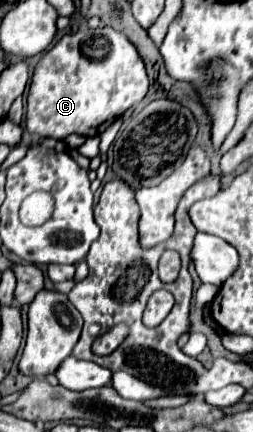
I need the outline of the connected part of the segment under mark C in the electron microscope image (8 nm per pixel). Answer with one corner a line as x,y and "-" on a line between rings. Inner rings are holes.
108,27
80,29
64,35
34,67
26,129
36,137
66,139
70,133
84,137
100,135
126,109
138,105
148,93
148,73
138,49
130,39

